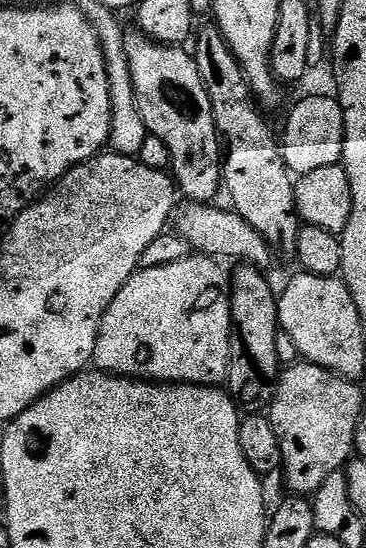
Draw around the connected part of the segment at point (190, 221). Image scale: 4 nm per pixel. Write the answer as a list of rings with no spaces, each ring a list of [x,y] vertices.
[[[186,202],[184,206],[176,212],[175,231],[176,234],[182,235],[183,238],[187,240],[190,248],[192,248],[196,254],[204,255],[206,257],[222,257],[221,255],[230,255],[231,258],[237,259],[233,261],[236,261],[238,264],[259,267],[262,269],[269,269],[269,266],[272,265],[273,258],[275,258],[273,248],[269,246],[269,243],[260,235],[260,233],[253,229],[251,225],[249,225],[247,221],[233,209],[224,211],[223,208],[217,207],[218,205],[212,205],[210,203]]]

